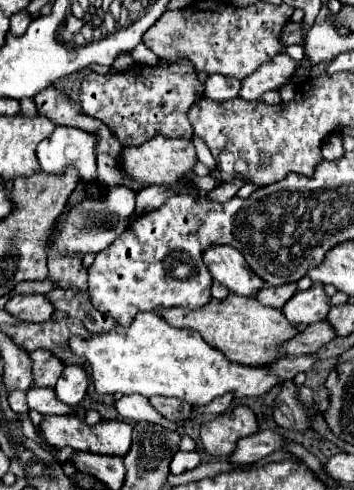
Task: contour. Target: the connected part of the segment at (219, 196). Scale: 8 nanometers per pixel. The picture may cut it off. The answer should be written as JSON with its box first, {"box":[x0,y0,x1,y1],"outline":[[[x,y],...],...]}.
{"box":[207,178,245,202],"outline":[[[235,178],[235,180],[231,180],[227,184],[221,184],[219,188],[215,188],[211,194],[207,194],[207,198],[215,200],[215,202],[227,202],[227,200],[231,200],[239,192],[239,188],[243,184],[245,184],[243,178]]]}

